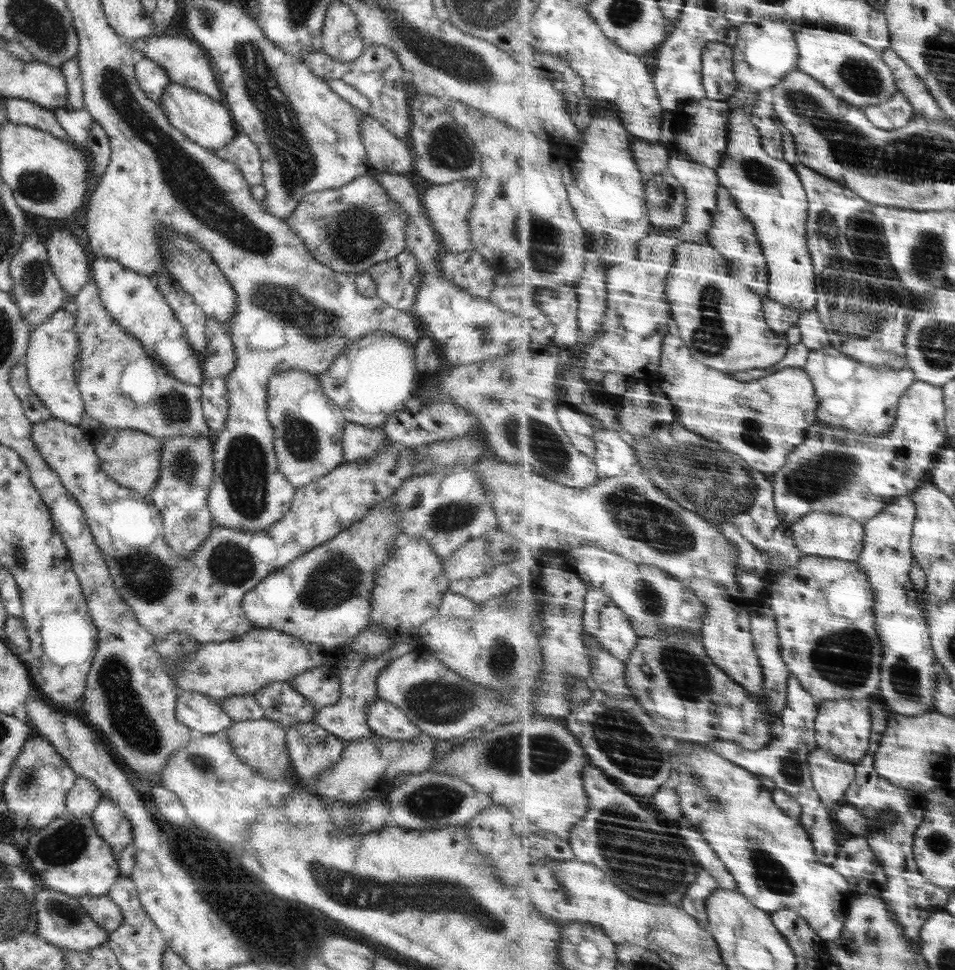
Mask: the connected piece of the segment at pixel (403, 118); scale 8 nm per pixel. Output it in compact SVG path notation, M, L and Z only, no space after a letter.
M372 44L366 46L362 56L356 60L345 62L329 57L324 51L312 51L303 56L303 62L321 79L343 80L344 83L356 88L371 104L370 115L374 117L386 130L403 140L409 148L411 118L407 107L407 96L404 82L404 69L394 51Z

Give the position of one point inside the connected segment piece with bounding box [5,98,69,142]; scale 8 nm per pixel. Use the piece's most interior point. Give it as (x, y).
(18, 111)

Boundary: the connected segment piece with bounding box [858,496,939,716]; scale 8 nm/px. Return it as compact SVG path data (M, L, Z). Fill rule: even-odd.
M902 496L876 518L866 523L867 539L858 562L870 573L877 594L877 629L885 650L883 679L879 695L893 712L920 716L937 710L937 652L934 650L929 621L920 604L920 592L913 583L913 549L917 522L917 502Z

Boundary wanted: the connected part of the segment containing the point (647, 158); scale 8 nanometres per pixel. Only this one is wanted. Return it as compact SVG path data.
M642 138L634 140L631 149L647 182L669 170L673 148L661 142L650 142Z

